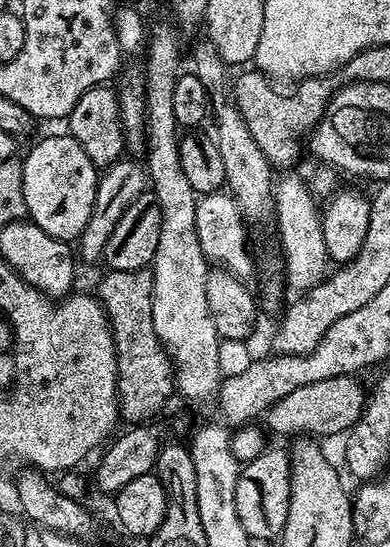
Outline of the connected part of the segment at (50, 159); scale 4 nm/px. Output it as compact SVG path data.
M69 134L62 135L47 136L37 141L28 150L27 156L22 157L25 206L31 223L41 226L45 234L53 234L53 238L58 240L75 242L85 230L89 214L93 214L100 173L93 162L89 162L78 142Z

